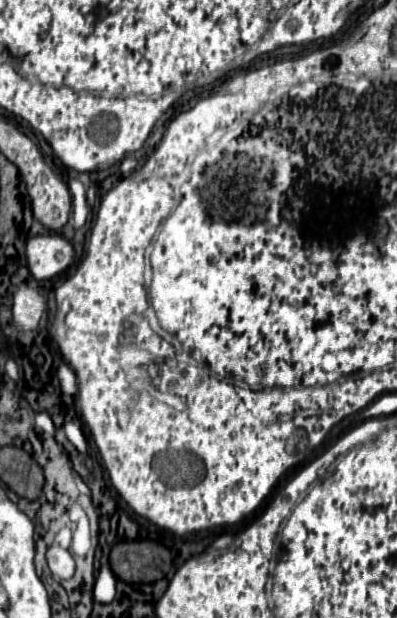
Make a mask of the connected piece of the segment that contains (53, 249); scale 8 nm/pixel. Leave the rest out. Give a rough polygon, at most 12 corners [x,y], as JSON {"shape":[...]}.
{"shape":[[61,234],[33,236],[27,264],[35,280],[49,280],[73,262]]}

